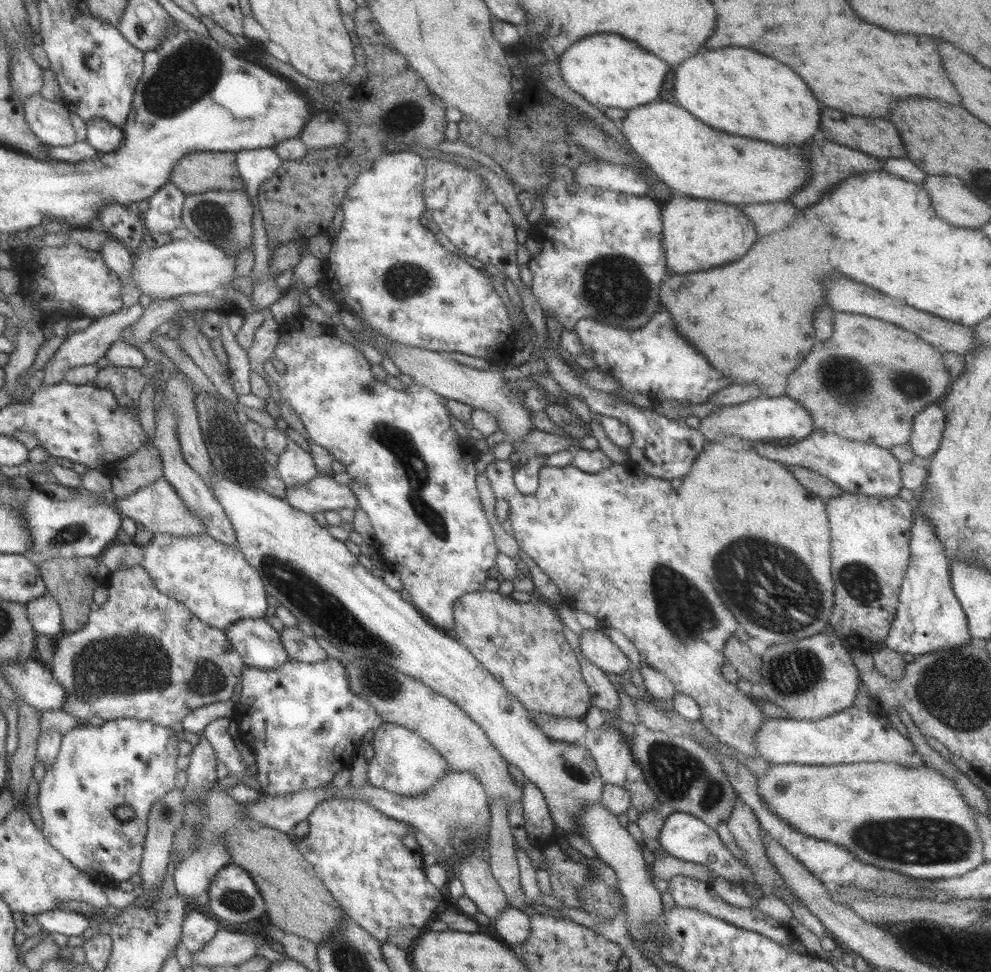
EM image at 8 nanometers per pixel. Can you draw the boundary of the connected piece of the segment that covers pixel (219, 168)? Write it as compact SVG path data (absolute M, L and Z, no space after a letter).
M228 151L194 152L182 157L171 174L172 184L185 195L202 193L205 191L238 191L245 187L243 178L237 169L236 153Z

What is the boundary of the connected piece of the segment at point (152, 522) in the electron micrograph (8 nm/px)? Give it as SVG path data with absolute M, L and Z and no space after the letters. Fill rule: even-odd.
M162 478L156 479L154 482L139 489L128 496L111 500L117 513L122 517L132 518L140 522L142 526L147 528L154 534L170 534L170 536L178 536L178 538L186 538L186 536L198 536L198 534L206 534L206 527L200 523L184 504L179 494L172 488L172 485Z

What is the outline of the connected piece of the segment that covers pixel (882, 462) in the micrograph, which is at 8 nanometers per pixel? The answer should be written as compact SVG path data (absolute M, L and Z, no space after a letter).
M814 430L806 438L788 446L773 446L764 441L752 441L751 447L758 455L780 462L784 466L804 466L828 478L849 493L871 497L898 497L902 486L901 463L891 450L872 443L860 443L839 435Z

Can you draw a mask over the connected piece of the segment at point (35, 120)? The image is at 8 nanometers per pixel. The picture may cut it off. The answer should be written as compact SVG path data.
M35 94L24 100L23 107L27 123L42 143L63 147L78 140L70 120L70 111L63 103Z

